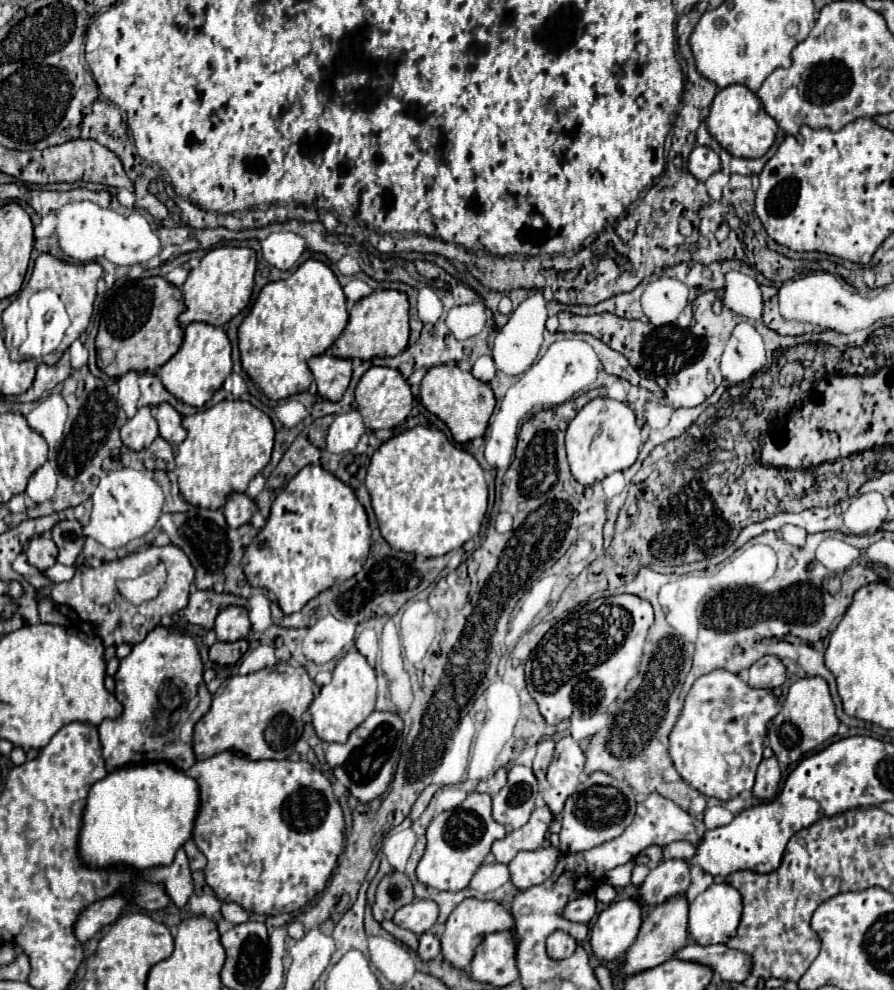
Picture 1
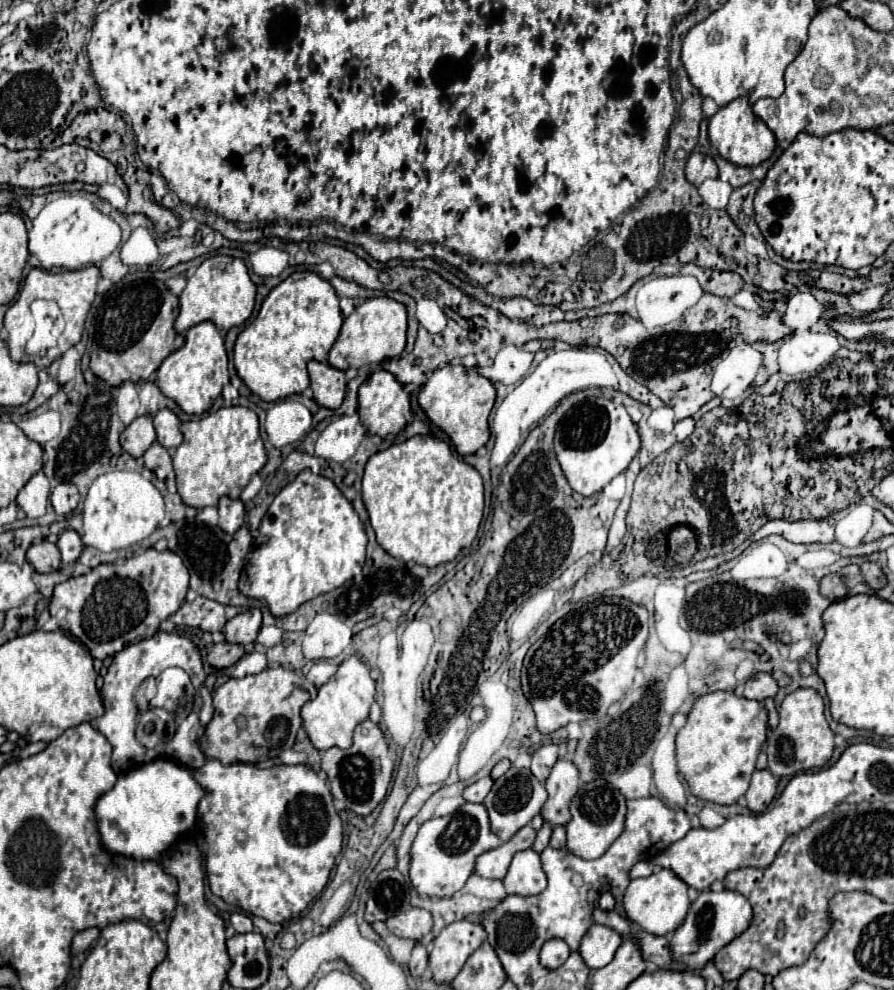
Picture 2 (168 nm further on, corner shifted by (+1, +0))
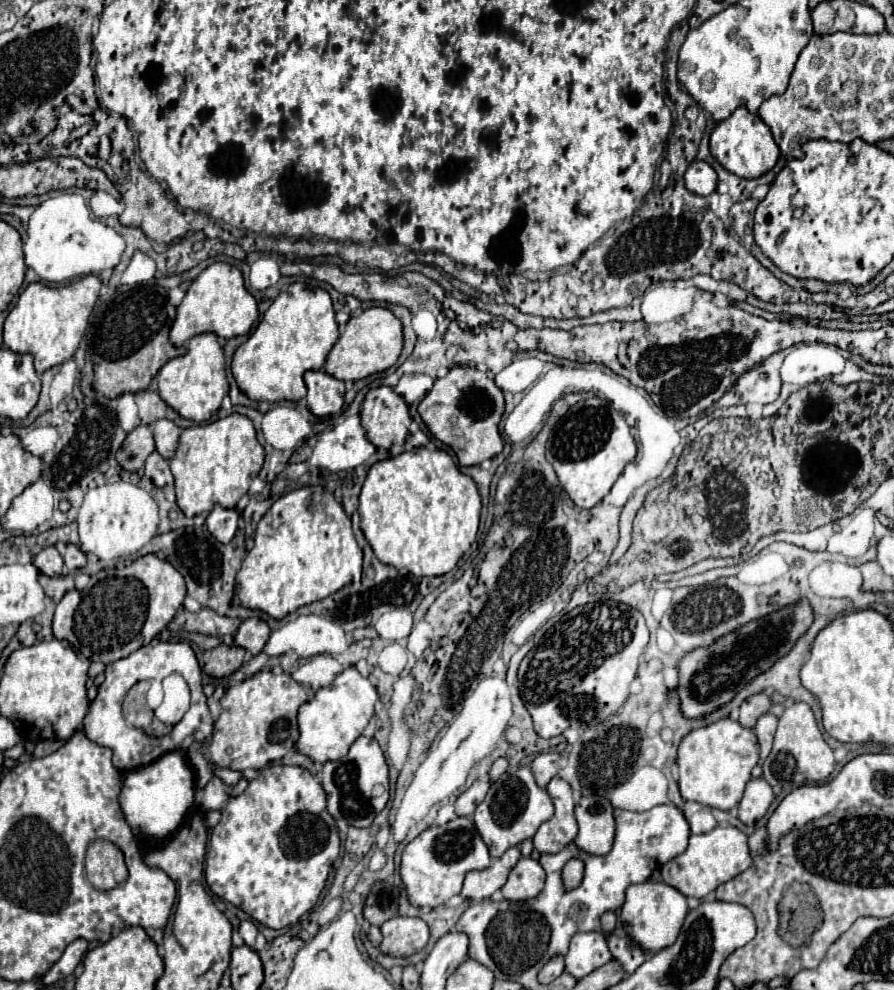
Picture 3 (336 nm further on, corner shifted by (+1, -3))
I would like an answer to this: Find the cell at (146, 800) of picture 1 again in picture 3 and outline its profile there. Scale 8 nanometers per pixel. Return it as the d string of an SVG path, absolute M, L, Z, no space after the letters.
M166 752L156 762L132 770L126 776L120 794L120 806L126 814L128 824L134 834L142 834L148 840L162 840L170 836L176 826L184 820L188 808L194 802L194 772L188 764L188 758L182 752Z

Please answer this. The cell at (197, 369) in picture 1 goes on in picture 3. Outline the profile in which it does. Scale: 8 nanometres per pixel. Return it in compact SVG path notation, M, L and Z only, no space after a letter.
M198 334L190 338L186 344L186 354L166 362L160 368L156 380L158 392L164 398L164 402L168 402L168 406L176 410L182 418L194 422L210 420L218 412L222 398L228 394L226 362L218 338L214 334Z

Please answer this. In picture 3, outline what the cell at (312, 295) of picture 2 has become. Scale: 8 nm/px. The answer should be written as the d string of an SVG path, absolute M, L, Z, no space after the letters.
M296 282L290 288L282 290L278 294L278 298L274 300L274 304L266 310L264 318L260 320L260 324L256 326L256 330L252 332L252 336L246 340L246 344L242 344L232 360L232 374L234 380L238 384L238 388L256 402L298 402L300 398L306 396L306 384L302 380L306 370L320 370L326 362L328 352L332 350L332 346L338 340L338 324L334 320L334 308L332 308L332 300L330 294L322 288L312 288L308 290L306 284Z

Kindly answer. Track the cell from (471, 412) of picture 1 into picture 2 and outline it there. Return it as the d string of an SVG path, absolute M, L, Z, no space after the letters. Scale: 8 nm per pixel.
M446 365L442 369L436 369L418 393L418 403L428 419L450 437L460 455L476 453L480 447L486 445L490 437L488 415L494 407L494 399L496 391L492 381L478 375L476 367L464 365Z

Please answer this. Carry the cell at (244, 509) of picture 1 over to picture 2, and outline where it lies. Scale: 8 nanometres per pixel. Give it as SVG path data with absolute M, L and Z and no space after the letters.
M222 497L220 505L218 505L218 513L220 513L218 525L230 535L236 533L246 523L246 509L244 509L244 503L240 499Z

